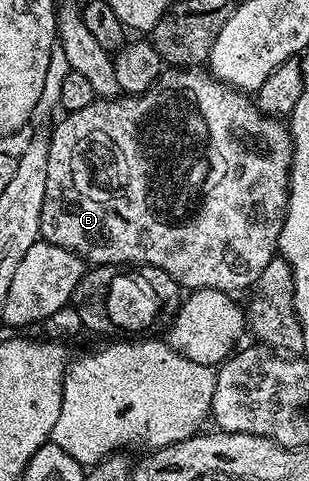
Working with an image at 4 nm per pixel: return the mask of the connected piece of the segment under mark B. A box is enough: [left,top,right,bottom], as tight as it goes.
[40,68,292,291]

